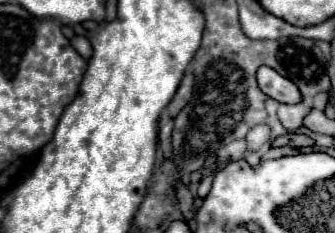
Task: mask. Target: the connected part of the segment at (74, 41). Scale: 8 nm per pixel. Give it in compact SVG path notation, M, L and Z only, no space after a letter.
M75 35L71 39L71 44L83 58L88 60L92 56L93 49L88 38Z

